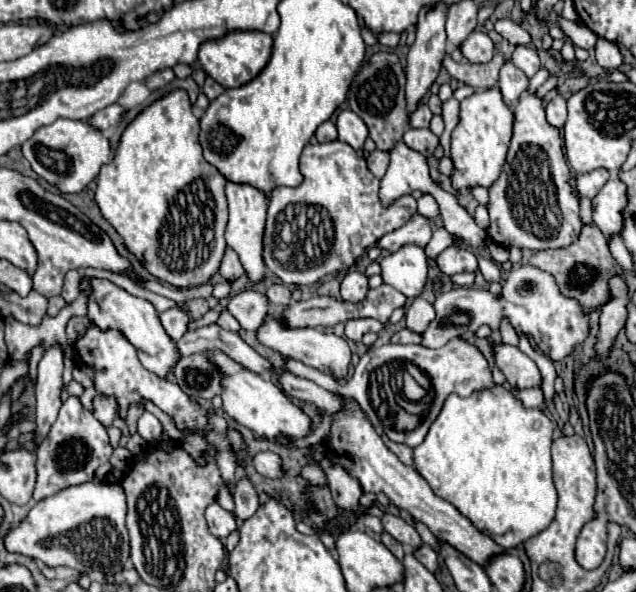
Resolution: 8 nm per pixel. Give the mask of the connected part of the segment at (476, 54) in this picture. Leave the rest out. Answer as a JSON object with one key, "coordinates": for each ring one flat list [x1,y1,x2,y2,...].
{"coordinates":[[476,29,460,43,460,51,470,63,488,63,494,55,494,43,482,29]]}

